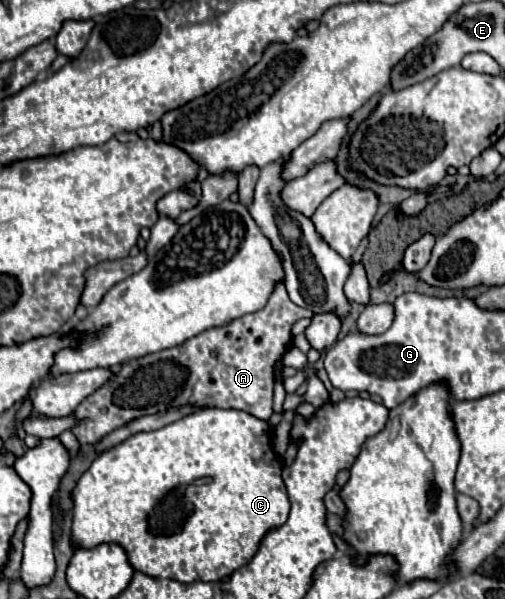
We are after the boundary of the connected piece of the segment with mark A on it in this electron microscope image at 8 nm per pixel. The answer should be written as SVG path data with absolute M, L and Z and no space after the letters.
M280 283L262 311L234 319L234 323L226 327L204 331L178 347L128 361L102 389L76 407L76 417L82 419L82 423L74 427L74 435L80 443L96 443L132 419L166 411L166 407L180 407L182 403L242 409L258 419L270 419L274 391L272 367L286 351L292 325L312 315L312 311L294 305L286 295L286 287Z

